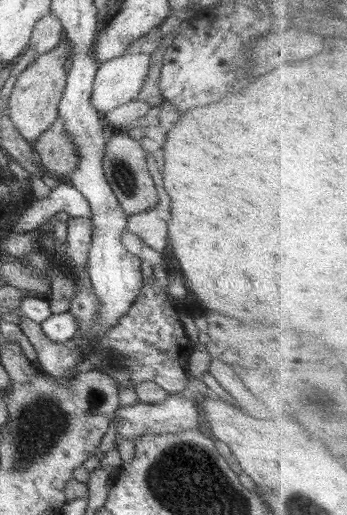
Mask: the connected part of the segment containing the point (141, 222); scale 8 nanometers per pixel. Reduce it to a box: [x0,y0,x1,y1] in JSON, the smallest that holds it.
[126,209,168,253]

